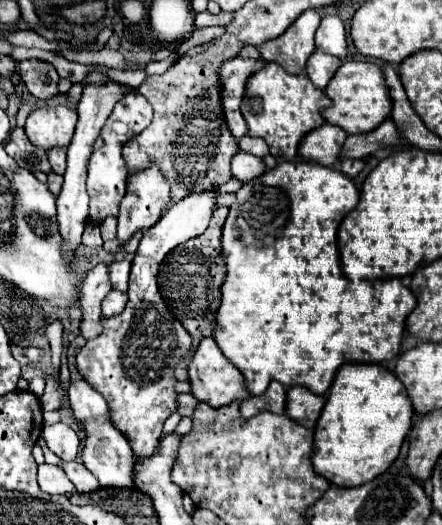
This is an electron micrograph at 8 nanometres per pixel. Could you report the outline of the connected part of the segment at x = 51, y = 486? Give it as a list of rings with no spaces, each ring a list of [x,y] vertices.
[[[48,463],[38,465],[38,485],[42,491],[58,495],[70,495],[76,491],[66,473],[58,465],[48,465]]]

